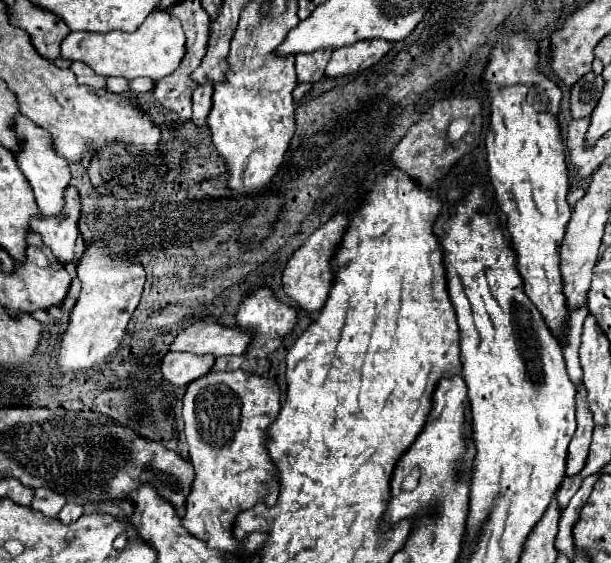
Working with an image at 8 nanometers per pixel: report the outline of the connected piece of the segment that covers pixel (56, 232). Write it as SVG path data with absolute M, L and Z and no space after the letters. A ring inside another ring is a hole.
M74 186L68 188L64 216L58 218L34 218L30 222L32 230L42 236L42 242L52 250L58 264L74 264L74 242L78 238L78 218L80 218L80 194Z

